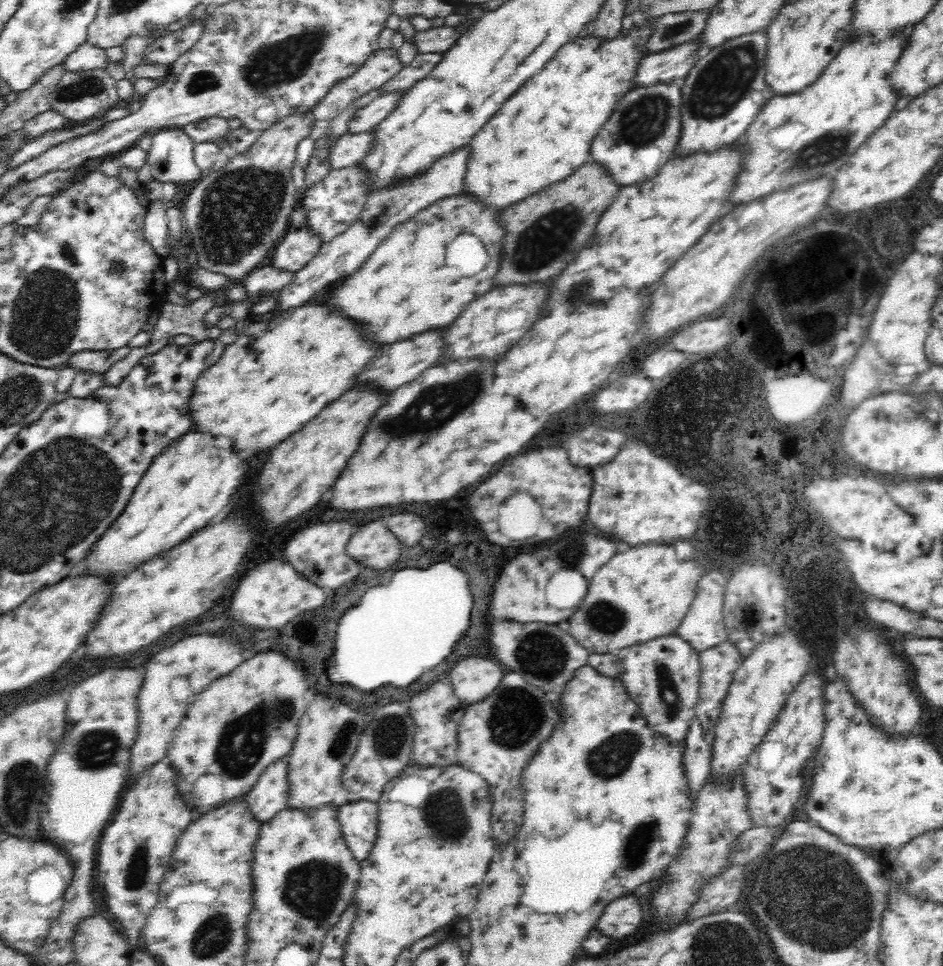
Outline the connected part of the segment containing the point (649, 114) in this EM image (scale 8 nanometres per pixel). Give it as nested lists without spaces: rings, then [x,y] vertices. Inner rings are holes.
[[[656,83],[645,87],[633,88],[621,102],[618,102],[612,117],[608,118],[605,126],[592,146],[594,162],[603,164],[610,175],[620,183],[620,186],[634,184],[649,179],[652,174],[644,174],[650,170],[650,160],[640,158],[638,152],[648,148],[656,148],[660,156],[660,164],[664,165],[676,153],[681,140],[682,128],[682,86],[680,84]]]

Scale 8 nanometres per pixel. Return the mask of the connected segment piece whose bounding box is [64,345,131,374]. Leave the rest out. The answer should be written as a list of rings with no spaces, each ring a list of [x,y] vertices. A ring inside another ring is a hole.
[[[128,345],[114,350],[76,352],[64,366],[73,366],[77,372],[91,372],[92,374],[105,374],[107,370],[119,360],[122,360],[129,352]]]

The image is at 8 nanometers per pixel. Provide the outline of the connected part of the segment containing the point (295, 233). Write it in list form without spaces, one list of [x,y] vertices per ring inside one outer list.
[[[310,226],[289,229],[275,245],[271,264],[279,270],[298,272],[320,252],[324,243],[322,233]]]

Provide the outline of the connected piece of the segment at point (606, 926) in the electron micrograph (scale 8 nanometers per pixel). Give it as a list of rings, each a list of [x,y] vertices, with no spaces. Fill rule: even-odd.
[[[634,894],[622,896],[610,902],[595,928],[614,942],[631,938],[642,928],[642,904]]]

